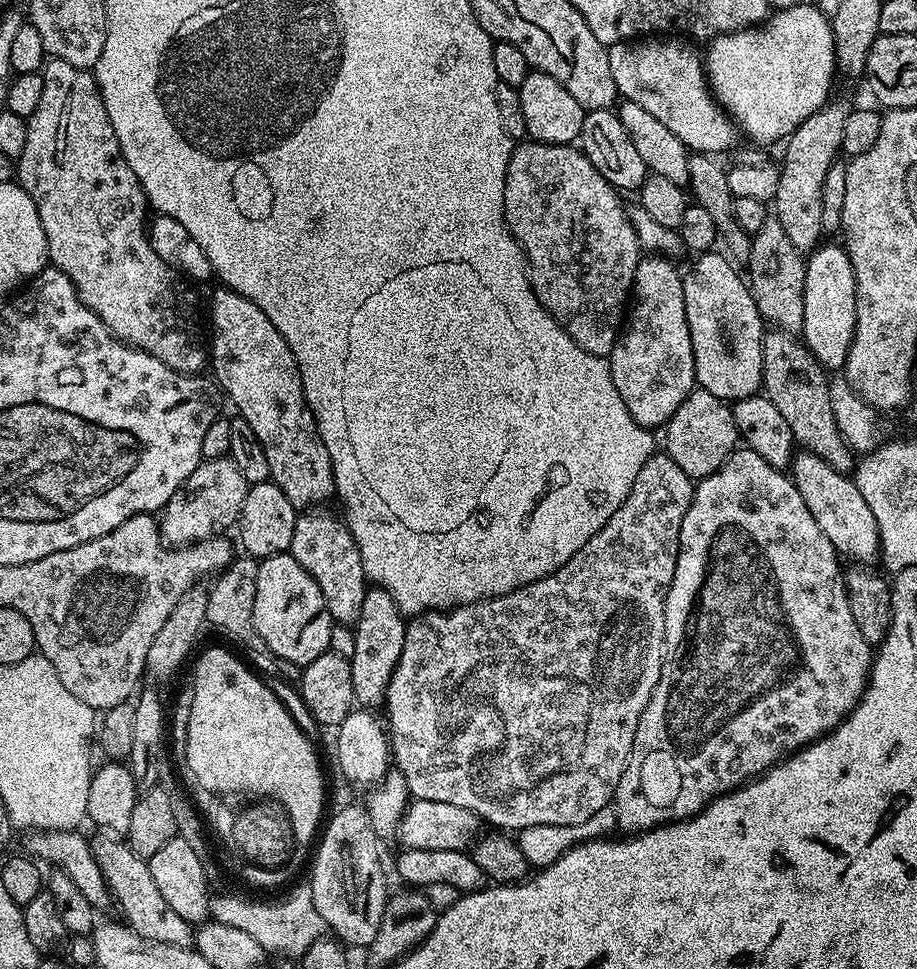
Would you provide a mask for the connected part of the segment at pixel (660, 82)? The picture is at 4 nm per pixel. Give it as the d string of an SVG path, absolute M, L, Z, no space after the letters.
M633 38L611 45L608 61L614 86L623 99L638 102L642 110L654 114L662 126L678 134L692 152L731 153L738 144L738 129L712 95L701 53L696 53L691 46L684 38Z

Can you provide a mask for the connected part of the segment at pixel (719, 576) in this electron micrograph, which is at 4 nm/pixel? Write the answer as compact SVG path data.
M744 446L733 452L721 468L695 485L690 510L686 510L686 518L682 518L678 562L674 566L674 582L666 598L664 665L658 686L654 686L654 694L650 694L650 702L638 722L626 770L616 787L616 827L621 833L648 832L662 824L673 824L676 820L697 816L711 800L733 792L735 788L743 788L748 781L763 776L793 752L833 732L855 710L868 684L874 648L866 642L866 638L862 638L862 630L858 630L854 614L850 614L850 598L844 585L845 569L840 568L840 563L840 553L830 538L822 534L818 522L814 522L814 514L806 510L806 502L802 502L802 494L798 494L791 475L770 466L766 458L758 458L752 448Z

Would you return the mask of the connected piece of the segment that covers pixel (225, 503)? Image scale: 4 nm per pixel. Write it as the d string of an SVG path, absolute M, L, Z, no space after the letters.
M228 456L217 460L204 460L186 478L186 482L168 499L159 517L160 536L169 546L197 544L199 540L211 540L227 533L227 528L240 519L242 502L249 490L246 478L242 478L238 466Z

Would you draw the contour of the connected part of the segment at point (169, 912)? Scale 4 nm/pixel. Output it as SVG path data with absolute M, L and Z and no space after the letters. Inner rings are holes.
M98 834L91 839L91 853L102 870L109 893L114 904L117 904L121 919L134 929L135 933L150 941L166 942L167 945L188 948L194 942L194 928L184 918L179 917L169 905L166 898L159 893L154 878L150 875L147 861L134 854L125 841L108 834Z

